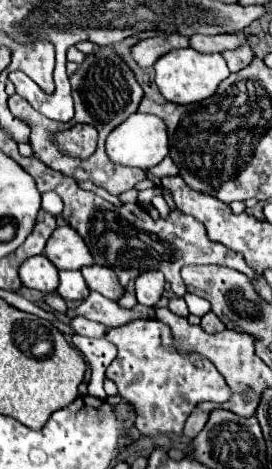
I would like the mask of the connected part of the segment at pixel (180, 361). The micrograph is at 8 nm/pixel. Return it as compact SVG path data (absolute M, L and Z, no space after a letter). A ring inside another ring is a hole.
M74 317L72 329L86 337L104 337L116 345L118 355L106 369L106 377L116 383L122 399L136 409L134 425L148 437L158 433L182 433L188 415L198 403L224 403L230 399L230 387L216 371L214 363L202 355L182 355L174 345L170 327L158 319L136 321L112 329L84 317Z

